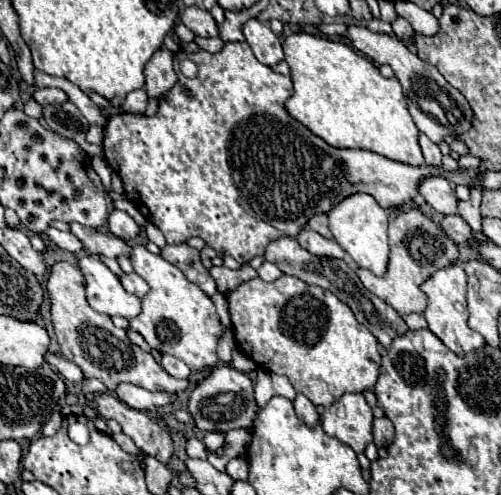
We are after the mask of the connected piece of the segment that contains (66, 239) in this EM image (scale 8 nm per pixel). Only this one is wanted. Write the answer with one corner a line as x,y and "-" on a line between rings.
48,228
46,230
46,234
48,234
48,238
58,246
58,248
62,248
62,250
68,250
68,252
72,252
72,254
80,254
82,250
84,250
84,244
72,234
72,232
60,232
60,230
56,230
56,228

